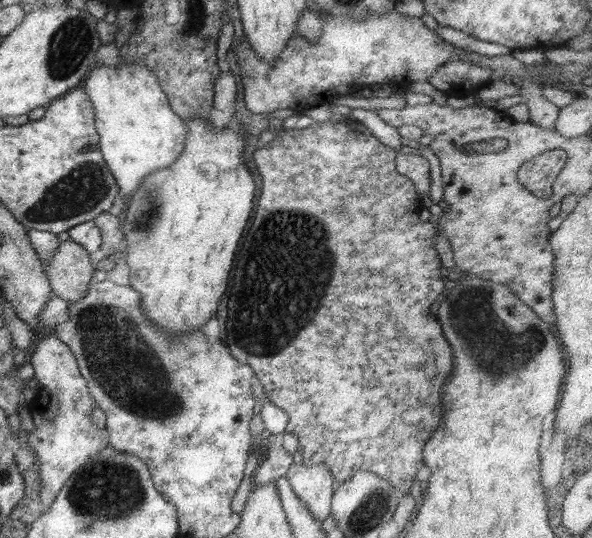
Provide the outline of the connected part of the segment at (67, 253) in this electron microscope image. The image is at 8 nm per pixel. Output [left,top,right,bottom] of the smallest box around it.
[44,239,95,304]

